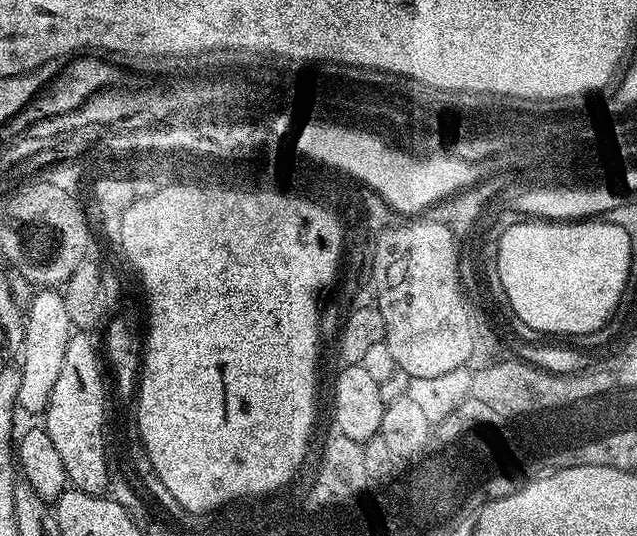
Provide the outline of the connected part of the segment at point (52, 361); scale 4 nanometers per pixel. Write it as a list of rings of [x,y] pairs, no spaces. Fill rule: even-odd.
[[[39,289],[32,294],[31,303],[25,309],[25,341],[21,348],[23,363],[18,364],[21,373],[21,389],[19,390],[18,406],[27,411],[46,412],[49,393],[53,393],[53,385],[57,382],[57,376],[61,374],[61,365],[65,362],[65,345],[69,345],[73,334],[69,309],[65,309],[65,301],[62,294],[55,289]]]

